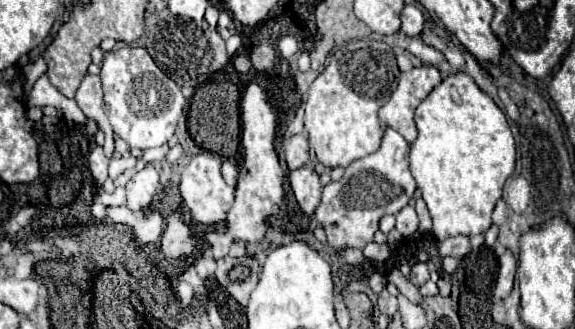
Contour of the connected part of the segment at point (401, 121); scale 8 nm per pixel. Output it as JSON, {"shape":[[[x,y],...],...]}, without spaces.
{"shape":[[[432,65],[414,67],[400,75],[398,87],[392,93],[390,101],[380,109],[380,119],[396,129],[408,143],[416,139],[416,125],[414,125],[414,111],[420,101],[442,81],[440,71]]]}

